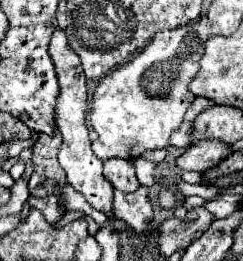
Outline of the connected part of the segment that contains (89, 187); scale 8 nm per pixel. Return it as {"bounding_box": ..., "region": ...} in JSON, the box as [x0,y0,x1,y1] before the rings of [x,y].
{"bounding_box":[49,30,127,230],"region":[[[55,30],[51,36],[51,44],[49,44],[49,54],[51,60],[55,64],[55,72],[59,78],[59,96],[57,96],[57,108],[55,108],[55,122],[57,122],[57,130],[63,136],[63,144],[59,150],[59,164],[61,168],[67,172],[67,182],[85,196],[85,200],[99,212],[109,216],[109,222],[115,228],[123,228],[127,230],[127,224],[115,220],[115,216],[111,216],[111,196],[113,196],[113,188],[111,184],[105,180],[103,176],[103,162],[93,154],[91,150],[91,142],[89,142],[89,130],[85,124],[85,110],[87,110],[87,84],[85,84],[85,74],[81,68],[81,60],[79,56],[69,48],[67,44],[67,36],[63,30]]]}

